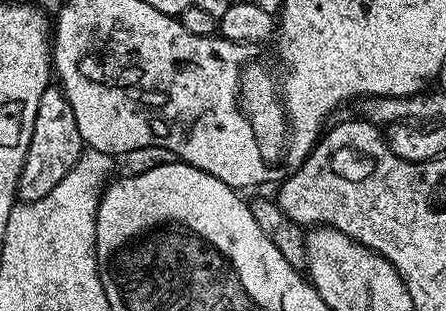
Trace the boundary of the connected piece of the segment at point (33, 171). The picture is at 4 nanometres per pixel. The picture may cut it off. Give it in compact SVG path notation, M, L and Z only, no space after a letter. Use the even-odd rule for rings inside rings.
M63 89L44 90L42 100L38 100L38 116L34 116L34 132L30 136L30 148L26 152L20 182L16 185L19 201L42 200L42 196L46 196L46 192L50 192L54 184L58 184L58 180L62 180L62 176L74 168L85 149L80 125L78 120L74 120L74 108L70 108Z

